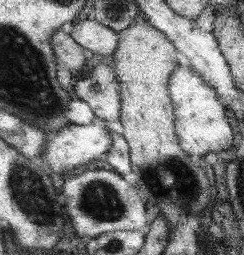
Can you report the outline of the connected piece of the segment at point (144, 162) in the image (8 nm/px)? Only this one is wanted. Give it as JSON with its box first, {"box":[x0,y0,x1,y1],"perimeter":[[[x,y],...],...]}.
{"box":[111,18,214,234],"perimeter":[[[140,18],[120,32],[119,48],[111,57],[116,68],[116,79],[120,83],[122,104],[120,121],[124,128],[123,136],[131,147],[133,172],[138,175],[136,187],[148,206],[158,206],[160,216],[166,216],[171,234],[180,220],[184,220],[184,214],[192,214],[200,221],[203,212],[209,210],[208,207],[212,205],[212,198],[214,198],[210,194],[210,190],[214,188],[210,186],[211,180],[206,176],[207,171],[180,147],[180,138],[176,131],[175,103],[172,101],[169,87],[171,77],[179,66],[176,59],[178,51],[167,34],[158,30],[148,20],[144,22],[144,19]]]}

